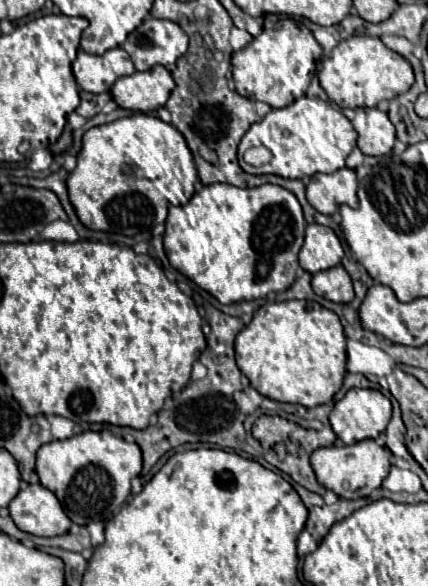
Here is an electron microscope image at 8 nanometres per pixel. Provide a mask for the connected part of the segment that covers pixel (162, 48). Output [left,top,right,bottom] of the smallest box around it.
[123,16,187,70]

